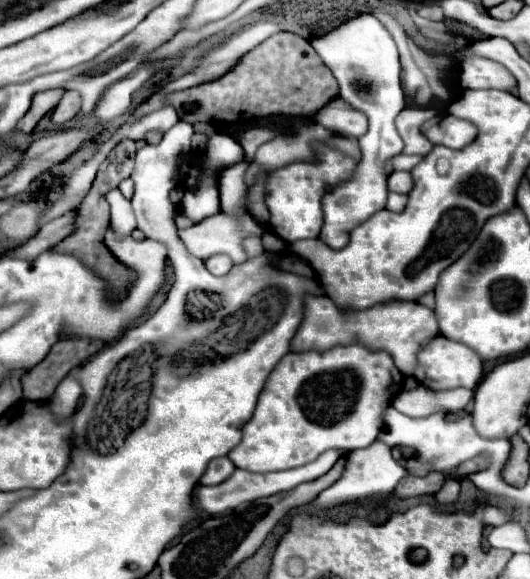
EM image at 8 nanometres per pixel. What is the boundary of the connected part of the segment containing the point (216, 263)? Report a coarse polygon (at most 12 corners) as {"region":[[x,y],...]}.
{"region":[[214,255],[206,261],[212,275],[226,275],[232,267],[228,255]]}

